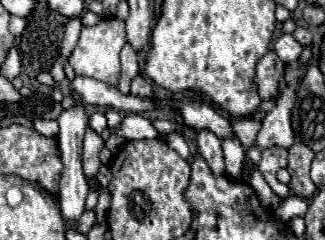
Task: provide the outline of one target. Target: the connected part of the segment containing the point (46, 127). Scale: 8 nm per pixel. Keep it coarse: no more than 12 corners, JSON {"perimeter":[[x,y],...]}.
{"perimeter":[[35,120],[35,130],[47,138],[59,134],[57,120]]}

